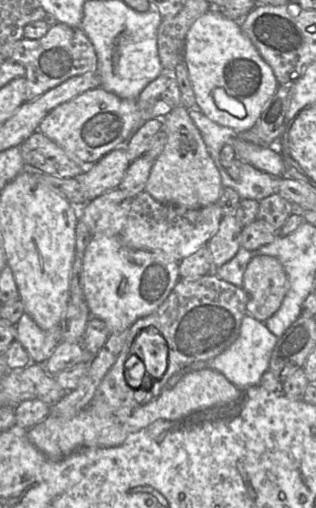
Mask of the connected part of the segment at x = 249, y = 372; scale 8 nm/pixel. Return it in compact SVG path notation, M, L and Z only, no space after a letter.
M246 314L241 323L237 339L216 357L202 362L192 363L185 367L185 374L209 368L222 373L231 383L238 388L249 388L259 385L262 375L269 368L269 361L278 337L269 331L265 323Z

